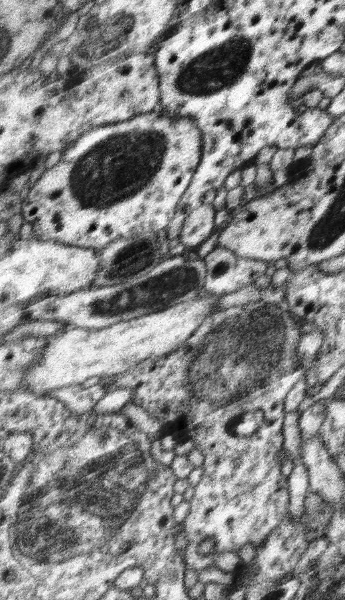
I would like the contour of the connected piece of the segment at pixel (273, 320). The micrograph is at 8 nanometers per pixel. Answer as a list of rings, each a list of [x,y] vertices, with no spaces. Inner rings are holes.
[[[254,301],[244,305],[233,306],[231,308],[222,309],[220,313],[213,317],[207,318],[206,322],[199,328],[199,331],[195,332],[195,335],[191,336],[189,341],[186,341],[177,351],[159,357],[155,355],[146,362],[140,363],[137,367],[134,367],[131,371],[126,371],[121,375],[107,376],[101,380],[103,384],[109,384],[113,389],[119,388],[131,388],[135,389],[134,403],[141,405],[145,410],[149,411],[155,418],[157,418],[157,425],[164,425],[166,432],[176,433],[179,440],[192,439],[195,441],[195,447],[203,450],[206,453],[206,460],[203,465],[205,469],[204,475],[200,483],[196,486],[195,496],[190,500],[191,510],[189,515],[183,522],[183,528],[186,530],[186,538],[188,539],[188,545],[186,547],[186,564],[189,568],[194,569],[198,573],[201,573],[203,569],[207,567],[213,567],[216,565],[217,560],[215,557],[221,555],[224,551],[241,551],[245,545],[249,543],[255,547],[262,546],[274,533],[279,529],[279,526],[285,521],[285,518],[290,514],[290,507],[292,504],[292,493],[290,490],[290,478],[283,475],[282,455],[283,445],[285,445],[285,432],[284,427],[286,424],[286,401],[291,393],[291,390],[298,385],[302,379],[309,378],[310,371],[314,369],[312,367],[304,367],[302,365],[300,357],[297,355],[296,349],[298,348],[301,338],[306,334],[301,331],[304,322],[297,320],[292,311],[287,306],[274,305],[273,303],[267,303],[266,301]],[[264,411],[266,420],[261,429],[255,433],[245,437],[239,435],[237,427],[240,420],[244,415],[249,415],[251,412]],[[207,537],[215,537],[216,546],[214,552],[209,558],[205,558],[199,554],[199,547],[201,543],[207,539]]]

